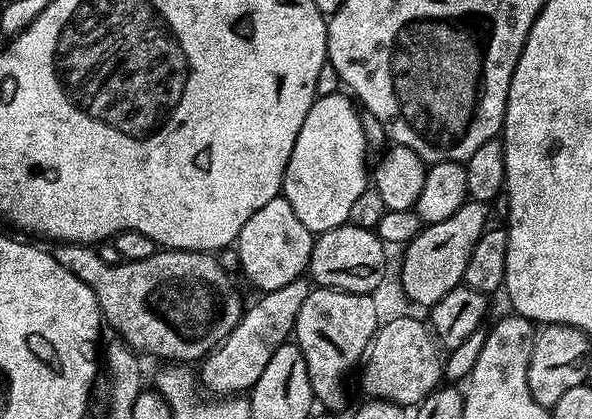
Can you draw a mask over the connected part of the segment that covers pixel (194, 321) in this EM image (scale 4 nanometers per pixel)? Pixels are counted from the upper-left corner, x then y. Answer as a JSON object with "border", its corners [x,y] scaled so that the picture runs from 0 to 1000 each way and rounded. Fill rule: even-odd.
{"border":[[[106,575],[91,582],[86,594],[91,618],[100,628],[106,628],[106,637],[113,637],[113,647],[120,647],[120,656],[127,656],[140,675],[147,675],[147,685],[154,685],[154,695],[160,704],[160,714],[171,735],[171,754],[176,773],[193,785],[191,795],[204,807],[233,845],[247,852],[274,852],[279,866],[333,866],[353,850],[377,809],[383,809],[383,800],[390,800],[390,790],[404,771],[410,745],[410,726],[407,728],[407,709],[400,702],[400,690],[394,683],[394,671],[387,663],[387,652],[365,623],[360,604],[331,604],[329,599],[316,599],[314,594],[279,594],[267,599],[262,609],[255,609],[255,618],[235,618],[233,623],[208,623],[201,632],[188,628],[174,628],[174,621],[164,606],[157,585],[140,585],[133,575]]]}

